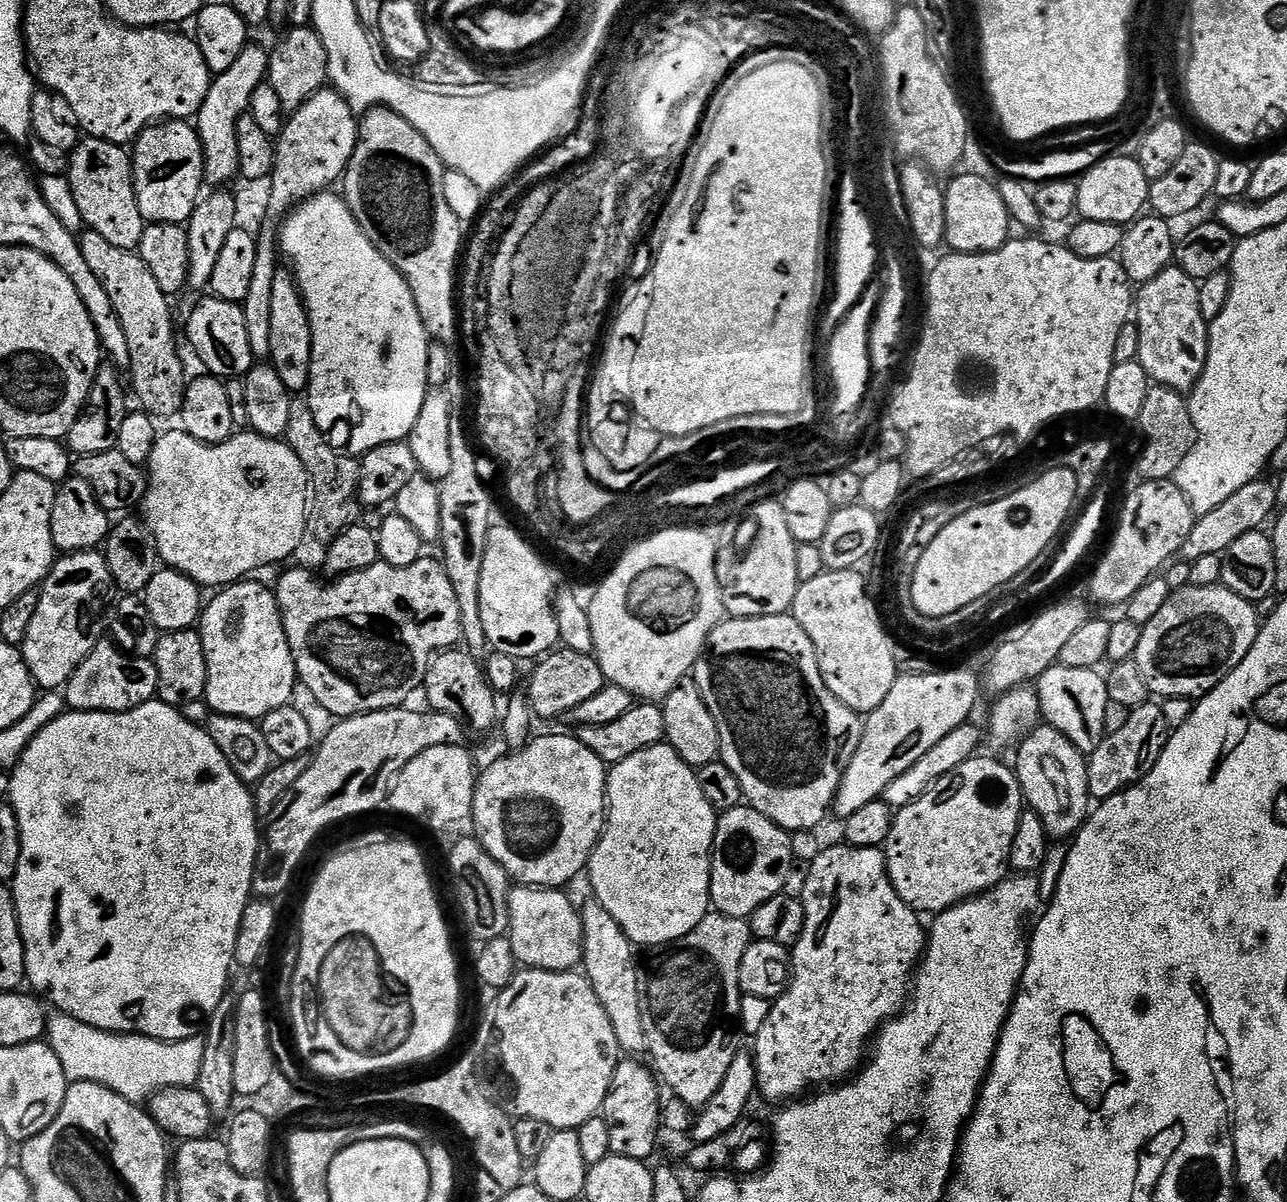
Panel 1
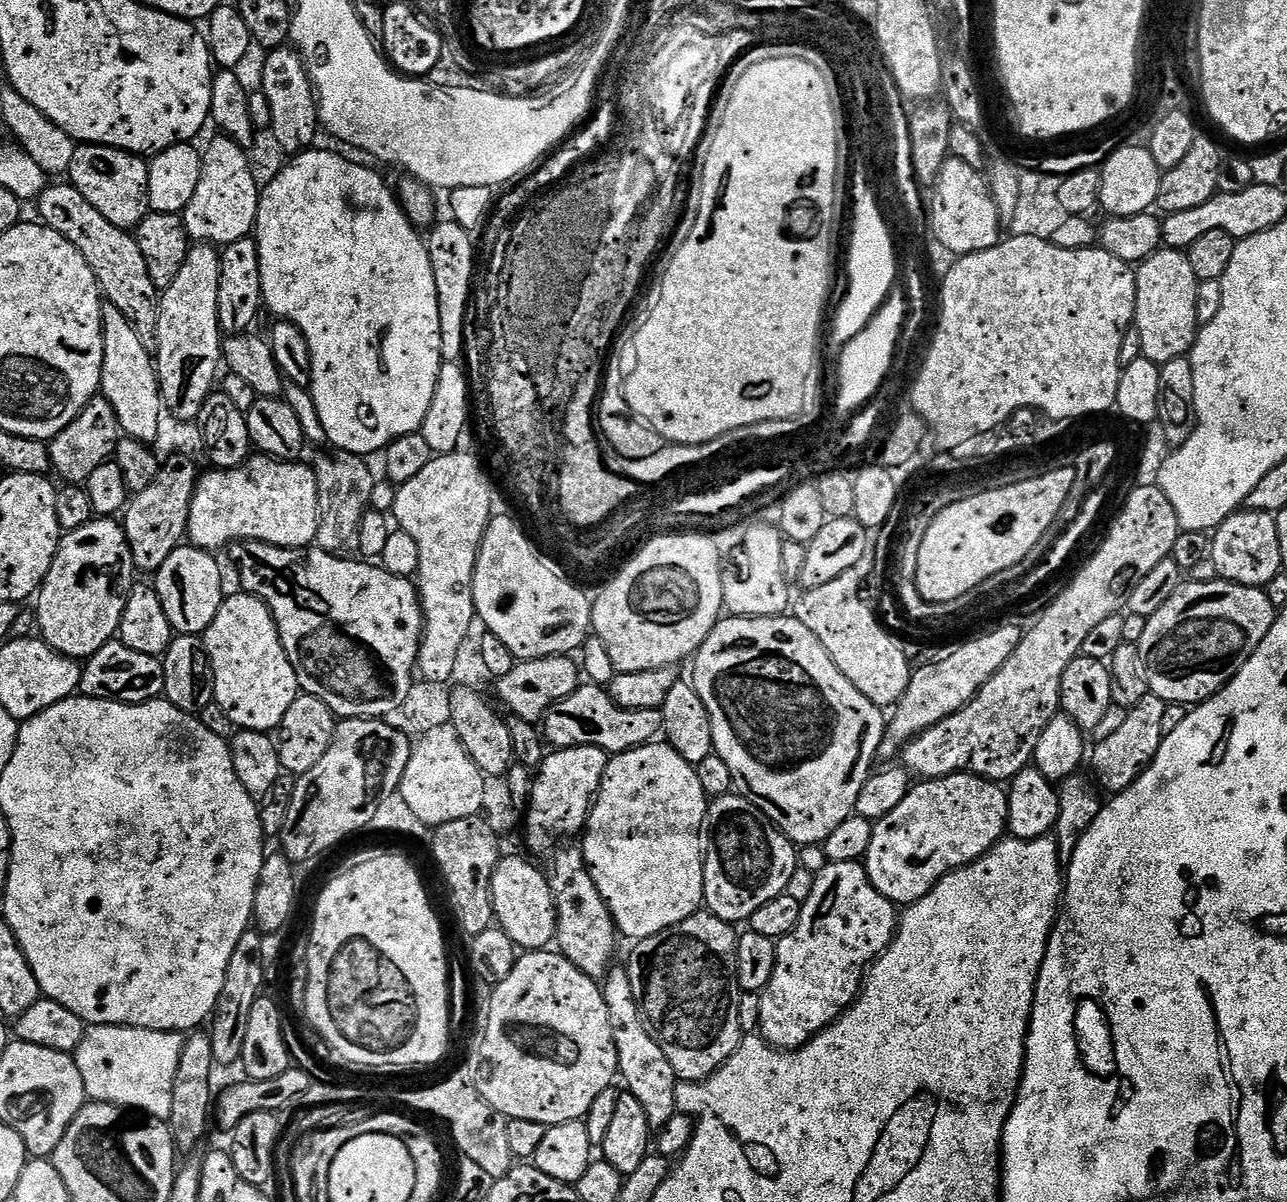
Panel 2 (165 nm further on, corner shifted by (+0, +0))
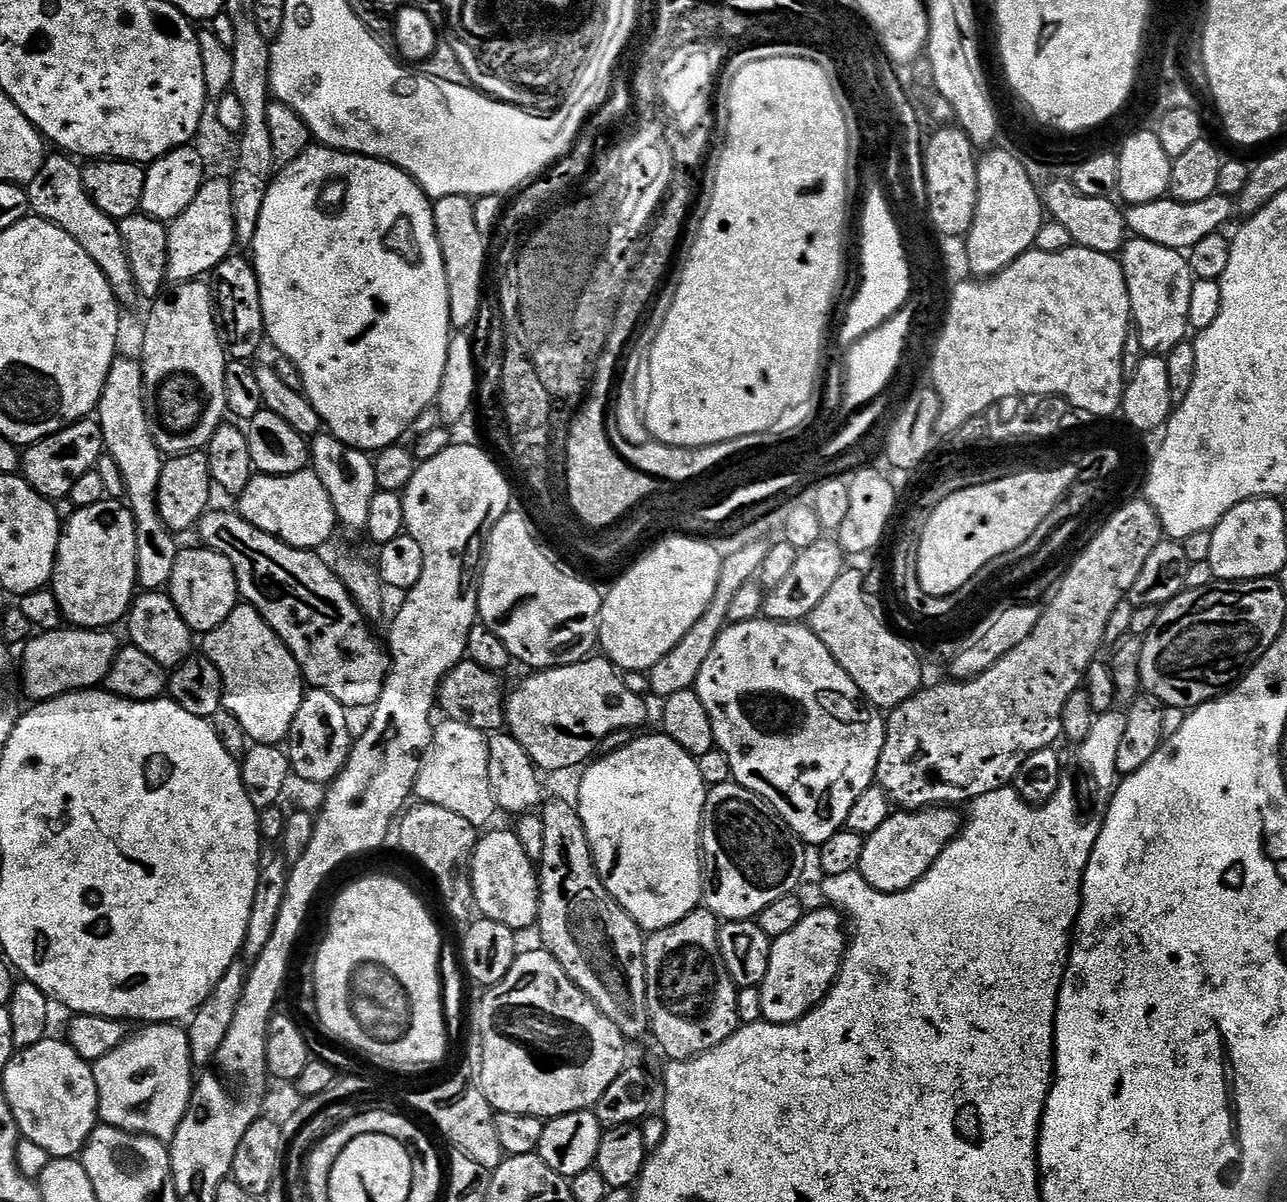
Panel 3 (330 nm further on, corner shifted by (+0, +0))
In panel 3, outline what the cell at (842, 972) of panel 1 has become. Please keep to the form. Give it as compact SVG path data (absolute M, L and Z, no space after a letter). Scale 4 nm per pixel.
M823 906L817 912L805 911L802 922L790 930L790 934L782 934L772 942L770 950L770 967L766 969L766 978L760 983L762 994L762 1014L764 1020L770 1024L789 1024L810 1011L824 1001L824 996L836 983L836 975L840 973L840 965L844 962L844 950L850 939L846 931L846 920L837 909L831 906Z

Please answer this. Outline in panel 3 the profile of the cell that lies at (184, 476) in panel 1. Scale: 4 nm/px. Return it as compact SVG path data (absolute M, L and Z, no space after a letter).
M311 470L295 472L289 476L253 475L246 490L239 493L238 511L250 526L258 526L271 536L277 536L295 548L320 550L320 547L335 534L338 529L336 511L330 502L330 494L326 494L326 486Z

